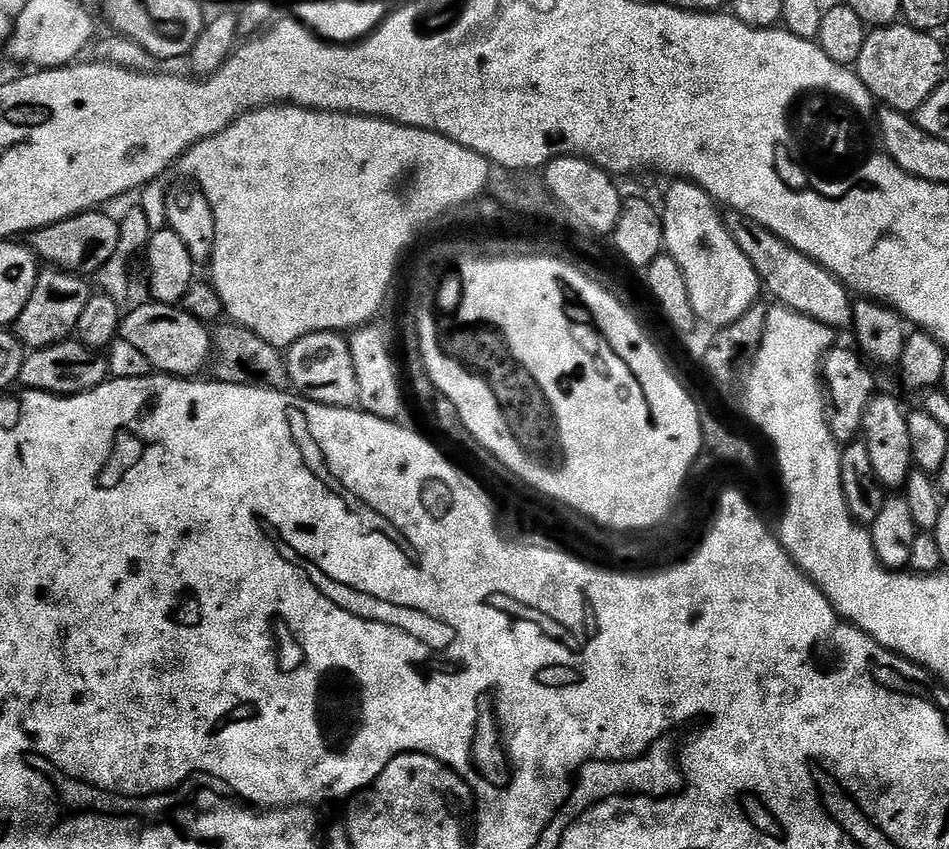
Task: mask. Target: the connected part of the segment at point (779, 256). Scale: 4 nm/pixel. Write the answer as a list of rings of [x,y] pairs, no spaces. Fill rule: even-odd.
[[[728,210],[723,213],[723,217],[726,230],[730,230],[730,238],[734,238],[746,258],[750,258],[750,266],[754,266],[767,295],[769,292],[776,299],[773,301],[814,318],[833,330],[847,329],[851,325],[853,297],[817,260],[811,260],[806,254],[794,250],[794,246],[778,238],[778,234],[766,230],[766,226],[754,222],[754,218],[743,216],[741,212]]]

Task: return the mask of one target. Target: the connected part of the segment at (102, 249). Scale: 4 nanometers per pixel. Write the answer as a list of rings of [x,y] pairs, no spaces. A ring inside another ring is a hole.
[[[105,211],[80,212],[77,216],[36,229],[30,236],[32,251],[45,265],[53,268],[62,268],[65,272],[79,273],[83,270],[85,273],[95,274],[112,258],[119,240],[119,221],[103,212]]]

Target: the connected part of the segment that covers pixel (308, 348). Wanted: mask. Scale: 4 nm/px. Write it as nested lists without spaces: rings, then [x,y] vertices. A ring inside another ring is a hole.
[[[318,331],[308,334],[286,350],[285,360],[291,387],[307,400],[335,408],[355,408],[359,405],[358,374],[354,374],[349,344],[341,333]]]

